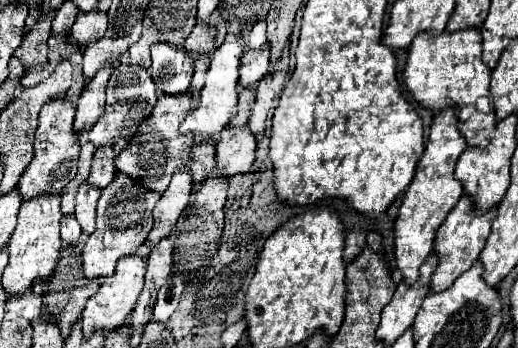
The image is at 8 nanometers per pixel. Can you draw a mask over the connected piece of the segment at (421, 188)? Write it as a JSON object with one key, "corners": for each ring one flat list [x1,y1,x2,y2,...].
{"corners":[[443,109,435,115,431,125,431,135,425,145,425,151,417,163,413,183,405,191,399,215,395,221,395,265,403,273,403,281,413,285,419,279,419,267,433,251,433,239,439,225,445,221,449,211,457,205,463,195,463,185,453,177,455,163,465,151,467,143,457,131,457,115,453,109]]}

